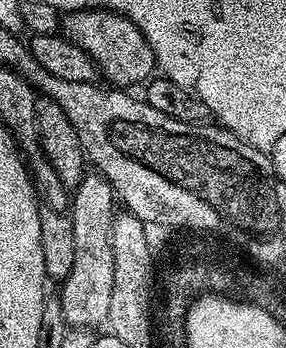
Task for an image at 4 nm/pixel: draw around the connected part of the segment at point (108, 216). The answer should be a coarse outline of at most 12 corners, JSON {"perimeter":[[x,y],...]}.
{"perimeter":[[86,173],[71,195],[75,261],[60,284],[68,328],[111,313],[113,184]]}

